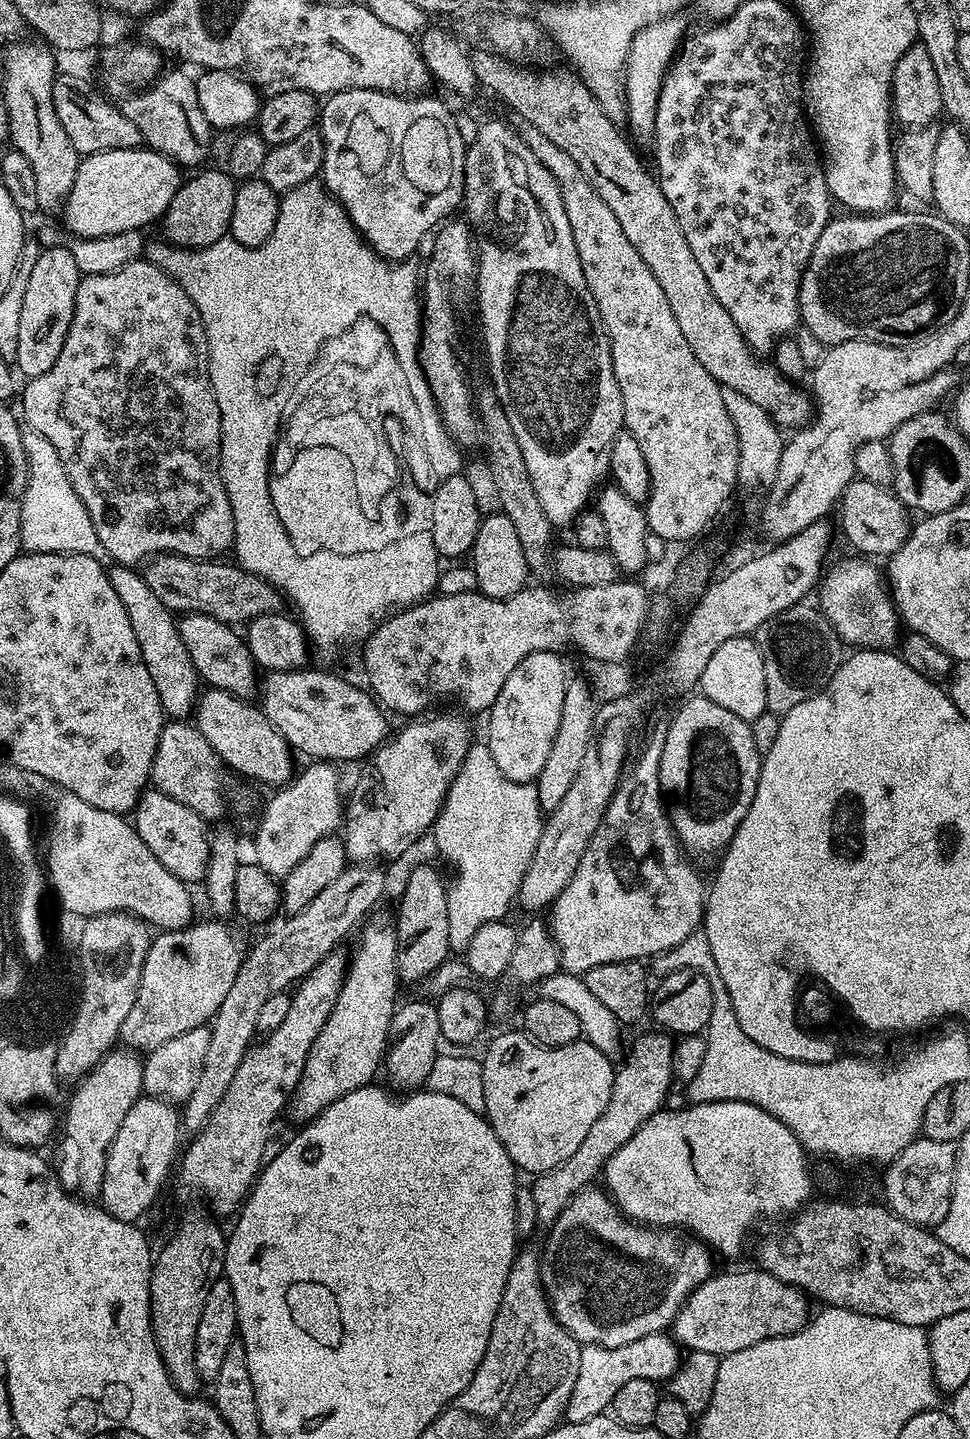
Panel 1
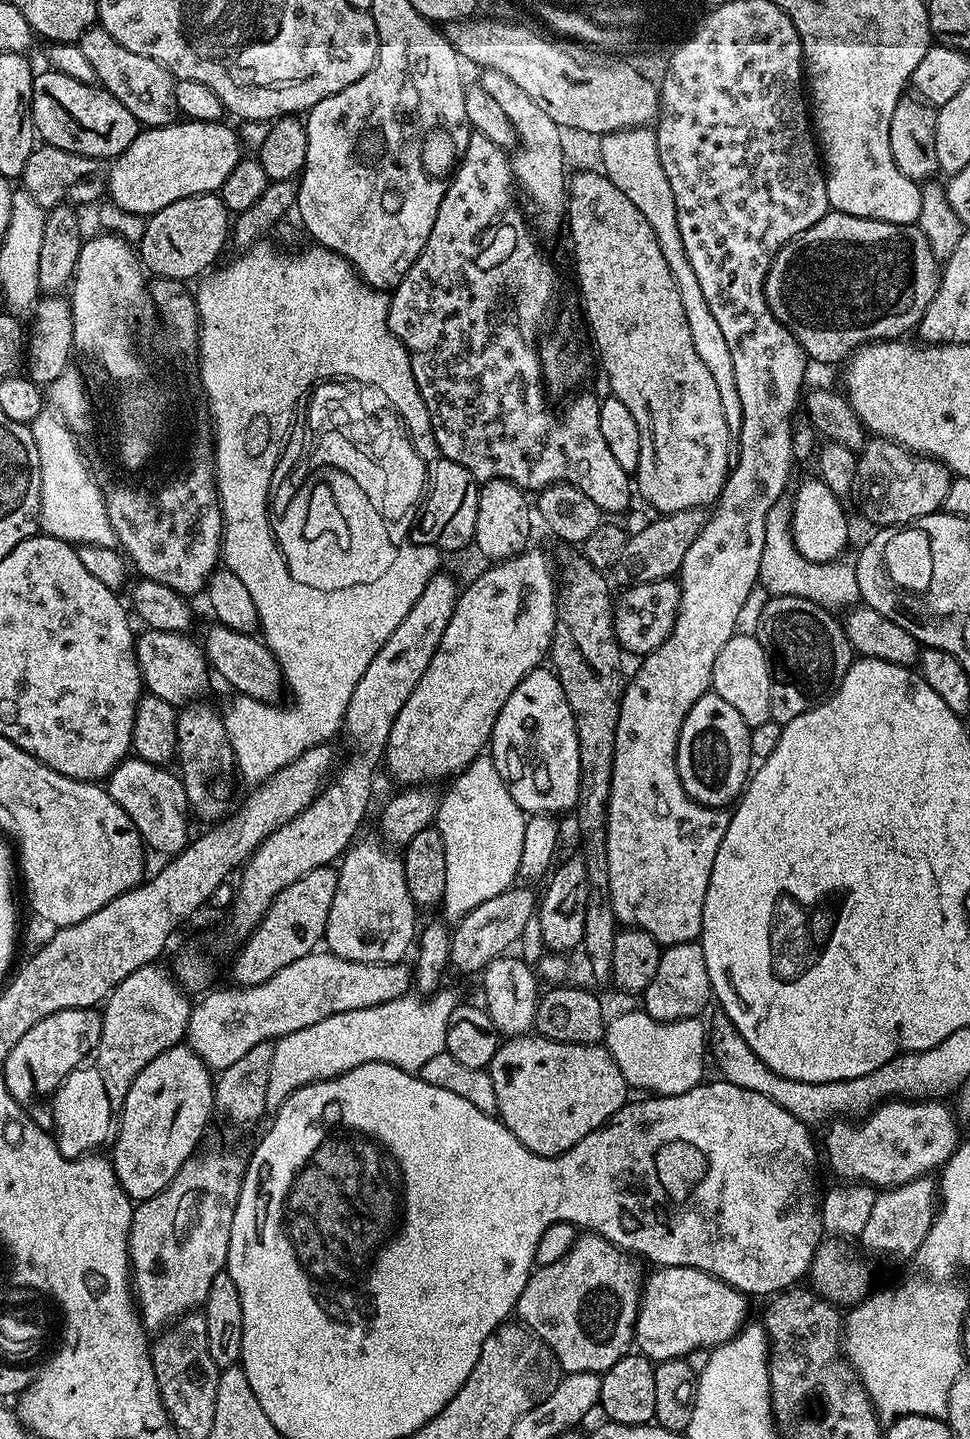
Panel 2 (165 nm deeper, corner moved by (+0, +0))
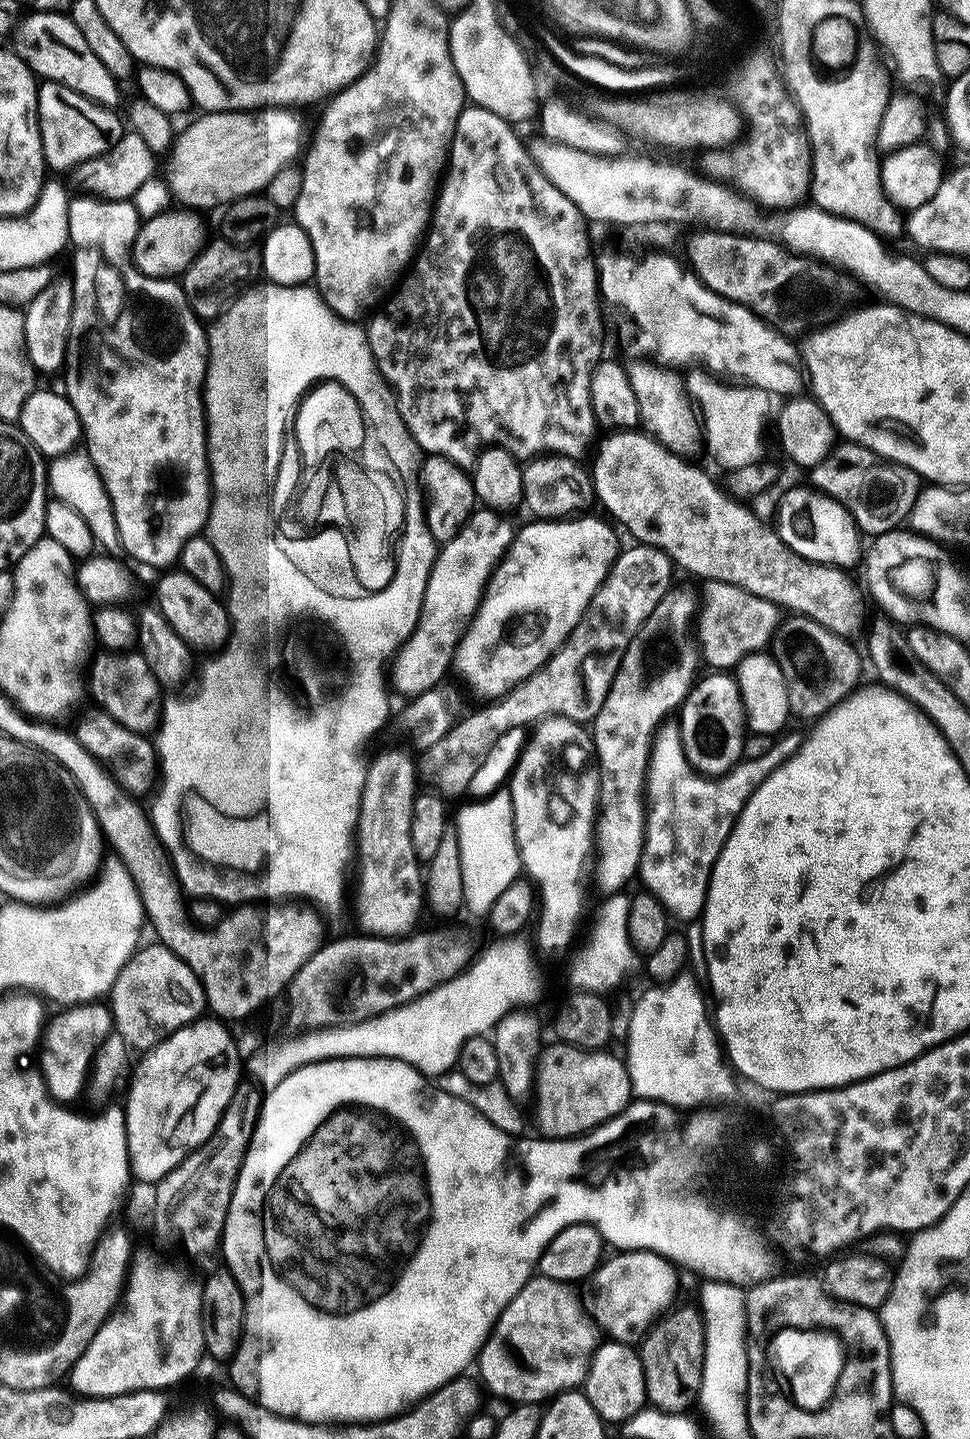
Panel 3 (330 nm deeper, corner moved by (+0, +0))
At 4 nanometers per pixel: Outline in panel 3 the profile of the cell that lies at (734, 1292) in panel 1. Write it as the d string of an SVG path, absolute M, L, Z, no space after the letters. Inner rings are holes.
M620 1250L612 1255L616 1256L610 1257L609 1260L607 1257L596 1269L590 1280L590 1285L592 1284L592 1304L590 1300L592 1319L596 1321L597 1325L602 1326L607 1335L608 1332L612 1335L609 1337L613 1341L635 1345L643 1340L648 1329L675 1305L672 1303L676 1300L677 1269L671 1260L653 1252L625 1252Z

